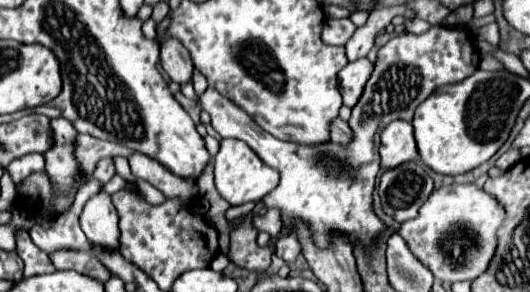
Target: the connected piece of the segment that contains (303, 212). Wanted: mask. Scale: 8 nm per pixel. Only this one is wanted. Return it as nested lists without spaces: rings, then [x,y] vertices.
[[[435,25],[423,35],[405,33],[405,35],[397,35],[393,39],[389,39],[379,49],[377,61],[375,61],[375,71],[373,71],[371,79],[367,81],[367,87],[365,87],[359,103],[353,107],[353,115],[349,119],[349,125],[353,129],[353,141],[347,145],[347,149],[341,147],[341,145],[335,145],[333,141],[321,143],[321,145],[315,145],[315,147],[279,141],[273,135],[269,135],[267,131],[263,131],[241,107],[237,107],[231,99],[217,93],[217,89],[213,89],[213,87],[207,87],[199,95],[199,107],[211,115],[211,127],[223,139],[233,137],[233,139],[245,141],[267,165],[271,165],[273,169],[277,169],[281,173],[279,185],[263,201],[265,201],[267,209],[279,207],[283,211],[283,225],[295,225],[295,217],[307,221],[311,225],[313,233],[315,233],[315,243],[319,247],[329,247],[329,233],[331,231],[347,233],[351,241],[359,237],[361,245],[373,245],[375,237],[381,235],[387,227],[375,215],[373,197],[371,197],[373,185],[375,185],[375,175],[379,171],[379,135],[381,135],[381,131],[385,129],[387,123],[391,123],[395,119],[411,121],[417,105],[423,103],[437,87],[463,81],[465,77],[473,75],[477,67],[479,67],[479,51],[471,43],[471,39],[469,39],[469,35],[463,27],[453,27],[451,29],[451,27]]]

